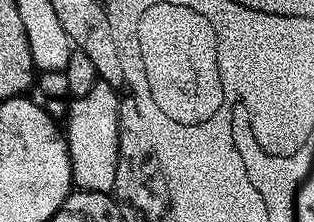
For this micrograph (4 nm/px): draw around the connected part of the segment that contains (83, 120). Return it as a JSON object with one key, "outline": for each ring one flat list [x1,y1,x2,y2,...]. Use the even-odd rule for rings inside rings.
{"outline":[[98,80,87,96,70,101,69,115,63,118,63,133,69,143,74,183,82,190,110,193,115,184,115,168,119,164,119,116,121,102,118,91]]}

